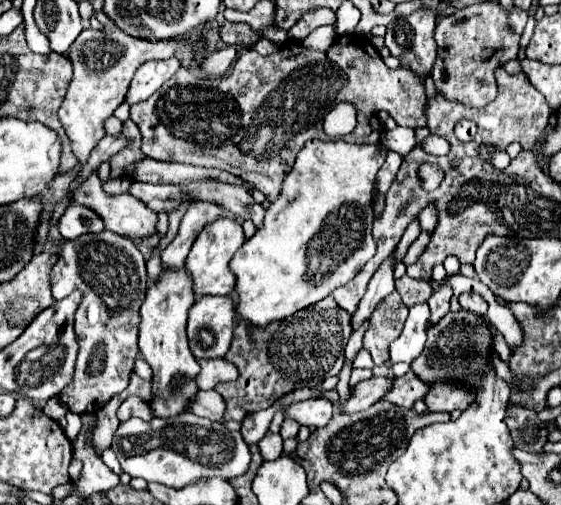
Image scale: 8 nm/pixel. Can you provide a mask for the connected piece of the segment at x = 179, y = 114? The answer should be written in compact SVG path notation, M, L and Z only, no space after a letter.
M360 35L338 37L324 53L304 49L296 41L282 45L280 53L272 53L268 57L258 53L242 53L234 63L234 71L220 79L198 79L186 67L180 67L176 75L168 79L152 97L130 107L130 119L140 127L142 153L146 157L228 171L256 187L268 201L274 201L284 177L294 165L298 151L308 139L326 139L322 131L324 115L342 101L350 101L358 107L358 125L350 135L344 137L348 143L378 143L382 135L378 111L382 110L387 111L399 126L416 129L427 125L424 116L427 97L422 79L418 79L418 75L410 75L410 71L404 67L388 69L378 51L370 45L370 39Z

